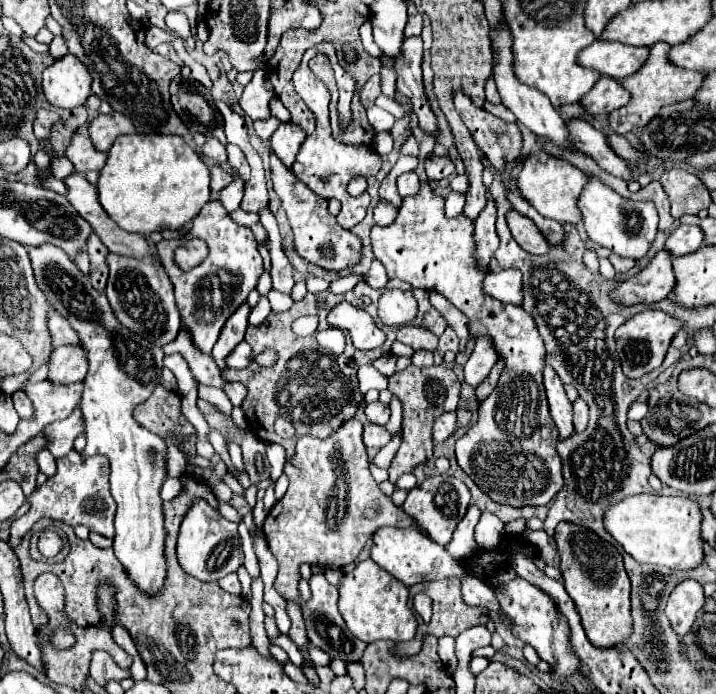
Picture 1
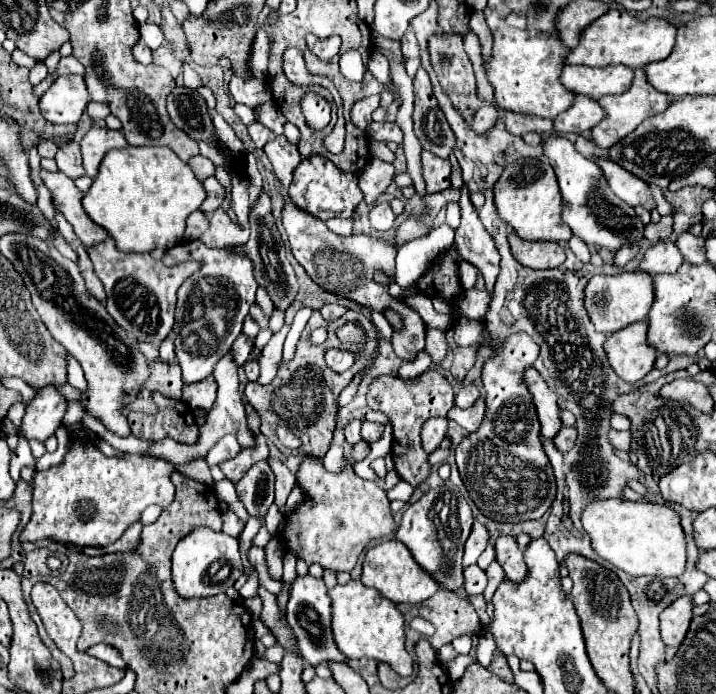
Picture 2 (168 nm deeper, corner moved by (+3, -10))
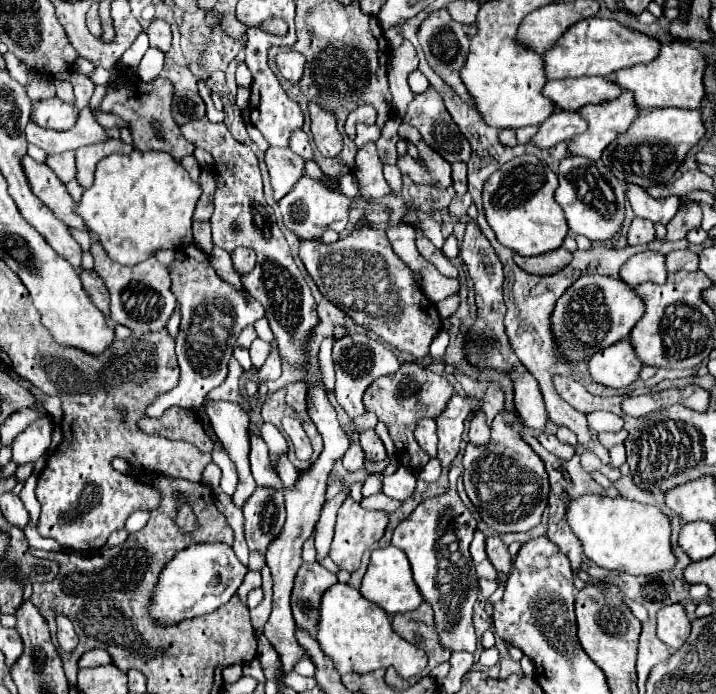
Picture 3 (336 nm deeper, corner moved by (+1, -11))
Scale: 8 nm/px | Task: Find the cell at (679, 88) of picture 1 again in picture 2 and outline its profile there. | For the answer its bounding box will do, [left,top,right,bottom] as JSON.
[591,67,671,147]

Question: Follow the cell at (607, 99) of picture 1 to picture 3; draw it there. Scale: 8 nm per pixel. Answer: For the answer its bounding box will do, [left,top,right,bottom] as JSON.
[529,112,587,148]

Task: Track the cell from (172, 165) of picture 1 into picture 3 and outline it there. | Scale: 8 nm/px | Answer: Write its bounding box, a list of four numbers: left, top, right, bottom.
[75,150,199,266]

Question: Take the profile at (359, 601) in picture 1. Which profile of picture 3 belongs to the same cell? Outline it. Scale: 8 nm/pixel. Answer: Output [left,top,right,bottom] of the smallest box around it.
[315,582,427,678]

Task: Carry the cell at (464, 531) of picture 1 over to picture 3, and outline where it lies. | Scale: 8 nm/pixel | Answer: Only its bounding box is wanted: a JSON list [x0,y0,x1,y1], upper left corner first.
[471,530,487,564]

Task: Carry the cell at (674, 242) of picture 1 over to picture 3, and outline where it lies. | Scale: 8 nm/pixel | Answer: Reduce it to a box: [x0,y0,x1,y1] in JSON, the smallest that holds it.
[619,250,667,288]

